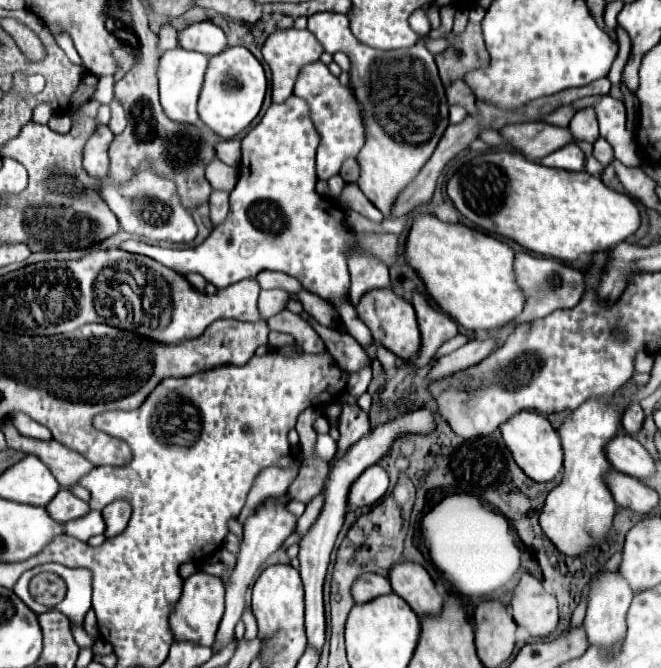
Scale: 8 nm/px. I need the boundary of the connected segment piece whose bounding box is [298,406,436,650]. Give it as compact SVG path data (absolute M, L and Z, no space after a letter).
M424 406L420 410L408 412L404 416L396 416L384 424L378 424L370 434L366 434L364 438L360 438L354 446L350 446L342 458L334 460L334 464L330 466L330 474L324 486L324 506L320 510L320 516L316 518L316 522L310 526L310 530L306 532L304 540L300 542L300 576L304 582L304 590L306 590L306 636L308 636L308 644L316 646L318 650L322 650L324 644L324 598L322 598L322 586L324 586L324 576L326 576L326 568L330 562L330 554L336 542L336 536L344 524L346 512L348 512L348 494L350 494L350 486L356 482L356 478L372 464L376 464L378 460L382 460L392 444L408 434L422 434L428 436L436 430L436 412L430 406Z

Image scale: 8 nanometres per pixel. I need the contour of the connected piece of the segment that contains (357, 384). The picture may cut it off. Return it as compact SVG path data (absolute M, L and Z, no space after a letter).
M368 358L368 364L366 364L362 370L350 374L348 384L346 384L346 392L348 392L350 396L358 398L358 396L362 396L362 394L366 392L368 384L370 384L370 380L372 380L372 366L370 366L370 364L372 364L372 358Z

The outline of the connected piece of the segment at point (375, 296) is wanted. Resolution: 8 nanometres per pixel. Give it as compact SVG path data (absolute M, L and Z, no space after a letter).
M382 288L376 292L368 292L368 296L364 296L364 300L360 300L360 304L356 306L356 312L362 318L362 322L370 328L374 340L386 346L398 358L412 360L412 356L418 356L422 348L422 338L420 338L420 328L416 322L416 312L408 300L396 296L388 288Z

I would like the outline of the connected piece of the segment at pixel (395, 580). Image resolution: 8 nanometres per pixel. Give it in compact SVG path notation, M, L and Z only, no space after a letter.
M400 562L390 572L392 590L404 598L416 614L438 616L444 608L444 596L438 594L430 574L414 562Z

